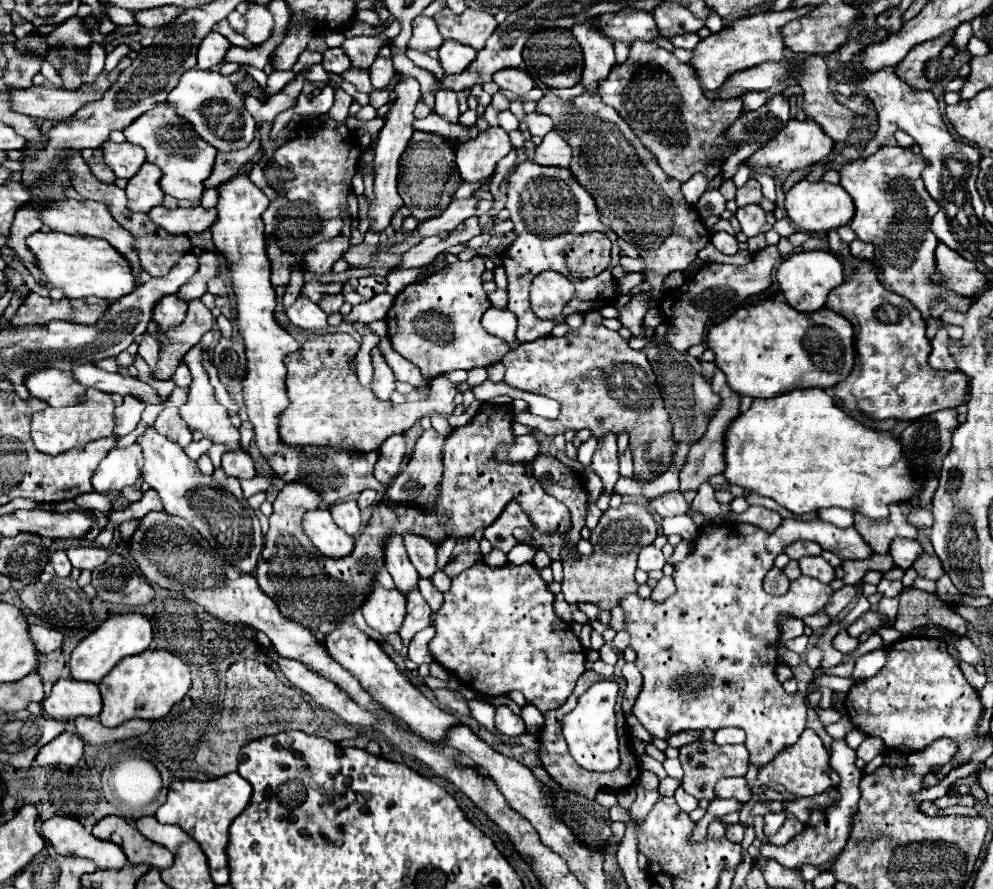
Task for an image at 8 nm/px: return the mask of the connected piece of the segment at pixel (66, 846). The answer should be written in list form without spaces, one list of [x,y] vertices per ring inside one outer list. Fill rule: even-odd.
[[[54,816],[46,820],[42,824],[42,836],[58,854],[90,858],[100,870],[120,870],[128,862],[116,844],[94,838],[78,820],[68,816]]]

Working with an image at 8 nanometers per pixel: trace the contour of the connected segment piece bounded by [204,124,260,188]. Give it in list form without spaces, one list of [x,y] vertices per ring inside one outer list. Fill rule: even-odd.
[[[256,124],[256,140],[252,140],[252,144],[244,150],[236,150],[236,152],[218,152],[214,166],[212,166],[212,176],[208,176],[208,180],[204,182],[204,188],[216,188],[222,182],[230,180],[246,162],[250,162],[258,150],[260,150],[260,124]]]

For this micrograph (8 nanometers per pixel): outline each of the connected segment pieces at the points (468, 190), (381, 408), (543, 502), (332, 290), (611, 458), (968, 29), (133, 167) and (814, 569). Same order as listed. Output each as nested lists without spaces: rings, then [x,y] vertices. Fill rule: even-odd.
[[[484,178],[484,180],[481,180],[476,184],[462,183],[459,186],[458,190],[455,192],[454,198],[462,199],[472,196],[474,192],[478,191],[484,185],[484,182],[486,182],[486,180],[488,180],[488,178]]]
[[[322,334],[308,340],[298,352],[286,356],[286,390],[290,404],[282,412],[278,428],[280,440],[286,446],[338,446],[354,452],[372,452],[378,450],[388,436],[404,434],[422,416],[432,412],[452,414],[458,388],[446,376],[432,380],[432,398],[428,400],[404,404],[378,400],[372,390],[360,386],[356,374],[348,368],[358,348],[360,342],[350,334]]]
[[[484,404],[484,406],[480,408],[480,412],[478,412],[478,414],[476,414],[476,416],[474,416],[474,418],[472,418],[472,420],[470,420],[466,426],[462,426],[462,428],[456,428],[456,430],[454,430],[454,432],[452,432],[452,434],[446,438],[446,444],[444,444],[444,452],[442,452],[442,456],[444,456],[444,458],[452,458],[452,460],[450,460],[452,464],[448,466],[450,470],[444,474],[444,482],[442,482],[442,488],[440,488],[440,498],[436,500],[436,514],[426,514],[426,512],[422,514],[422,512],[418,512],[418,510],[412,510],[412,508],[398,506],[398,512],[400,512],[400,520],[398,520],[396,512],[394,512],[394,510],[390,510],[390,508],[386,508],[384,504],[378,504],[378,506],[374,508],[372,522],[370,522],[370,524],[366,526],[366,530],[364,530],[364,534],[366,534],[366,536],[364,536],[364,556],[370,556],[370,550],[374,552],[374,566],[372,566],[372,574],[374,574],[374,570],[376,570],[376,568],[380,568],[380,566],[382,566],[382,542],[384,542],[384,538],[386,538],[386,536],[388,536],[392,530],[394,530],[394,532],[398,532],[398,534],[402,534],[402,532],[414,532],[414,534],[420,534],[420,536],[424,536],[424,538],[430,538],[430,540],[432,540],[432,542],[438,546],[438,544],[440,544],[442,540],[446,540],[448,536],[462,536],[462,534],[464,534],[464,536],[470,536],[470,534],[472,534],[476,528],[486,528],[486,526],[490,526],[490,524],[492,524],[492,522],[494,522],[494,520],[500,516],[500,512],[504,510],[504,506],[506,506],[510,500],[514,500],[514,498],[516,498],[516,500],[518,500],[518,504],[520,504],[520,506],[522,506],[522,508],[528,512],[528,516],[532,518],[532,522],[534,522],[534,524],[536,524],[540,530],[544,530],[544,532],[556,532],[556,530],[558,530],[558,532],[564,532],[564,530],[568,530],[568,528],[570,528],[570,512],[568,512],[568,508],[566,508],[564,504],[556,502],[552,496],[548,496],[548,494],[546,494],[546,492],[540,488],[538,480],[530,476],[528,468],[524,468],[522,464],[514,464],[514,466],[512,466],[512,464],[500,464],[500,462],[496,462],[496,460],[494,460],[494,450],[496,450],[496,446],[498,446],[500,442],[512,442],[512,438],[514,438],[514,434],[512,434],[512,412],[510,412],[510,410],[512,410],[510,406]],[[456,458],[474,458],[474,464],[472,464],[472,462],[458,462]],[[468,464],[472,464],[472,466],[474,466],[474,472],[472,472],[472,474],[468,472],[468,470],[470,470],[470,468],[468,468]]]
[[[306,282],[304,288],[302,288],[302,294],[300,294],[300,296],[304,296],[304,298],[308,298],[310,302],[318,304],[324,296],[328,296],[328,294],[340,294],[340,292],[342,292],[342,284],[336,284],[336,282],[332,282],[332,284]]]
[[[606,434],[604,438],[598,440],[598,448],[596,454],[592,458],[590,468],[602,478],[604,482],[604,492],[600,494],[600,498],[596,500],[596,506],[604,512],[609,508],[610,494],[612,488],[616,484],[616,480],[620,478],[618,474],[618,450],[616,450],[616,434]]]
[[[960,24],[960,28],[954,30],[952,40],[948,42],[948,46],[954,46],[958,54],[966,54],[966,44],[972,38],[972,26],[970,24]]]
[[[108,140],[102,144],[102,152],[104,152],[106,164],[118,178],[132,178],[146,160],[144,150],[130,142],[116,144]]]
[[[808,556],[808,558],[802,558],[798,564],[802,574],[810,578],[816,578],[824,584],[830,584],[834,580],[834,568],[822,556]]]

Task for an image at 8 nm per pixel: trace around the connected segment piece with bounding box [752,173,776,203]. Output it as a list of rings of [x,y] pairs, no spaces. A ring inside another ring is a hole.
[[[762,173],[752,174],[761,184],[763,195],[772,203],[776,202],[776,185],[773,177]]]

